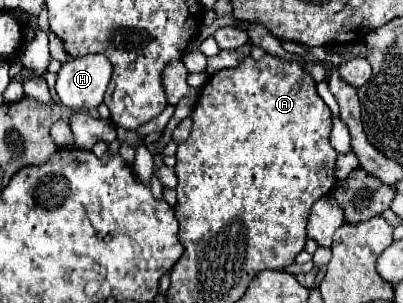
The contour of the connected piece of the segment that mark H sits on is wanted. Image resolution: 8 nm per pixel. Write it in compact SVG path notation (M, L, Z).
M103 54L67 60L57 74L57 96L65 106L87 112L103 102L103 94L111 80L111 62Z

